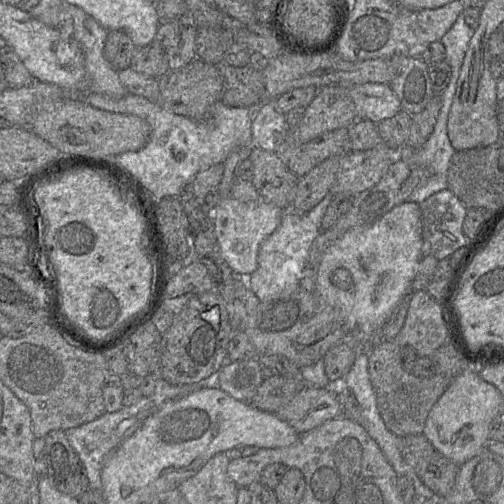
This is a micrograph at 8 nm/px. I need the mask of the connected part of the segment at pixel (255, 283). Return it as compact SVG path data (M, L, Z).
M327 194L307 213L283 211L276 230L259 247L257 269L246 278L248 288L260 302L289 296L300 287L311 246L322 231L321 222L332 199L333 194Z

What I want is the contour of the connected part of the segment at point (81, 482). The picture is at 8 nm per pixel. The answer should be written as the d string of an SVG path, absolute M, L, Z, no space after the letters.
M52 430L45 437L47 477L60 492L78 499L90 489L84 466L69 444L65 431Z

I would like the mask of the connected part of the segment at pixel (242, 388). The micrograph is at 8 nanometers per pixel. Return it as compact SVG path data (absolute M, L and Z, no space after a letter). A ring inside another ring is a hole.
M256 358L226 361L218 371L219 388L243 402L251 401L263 380L262 367Z

